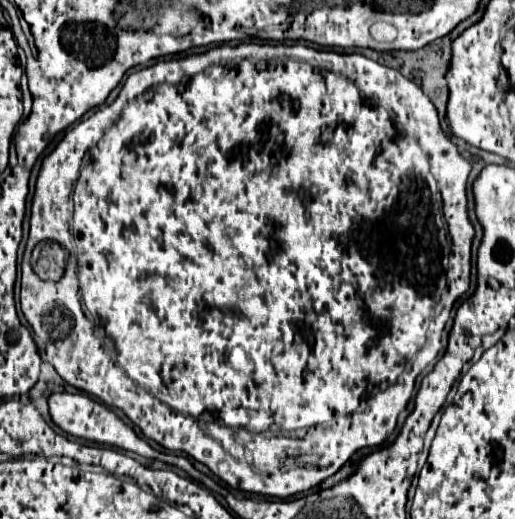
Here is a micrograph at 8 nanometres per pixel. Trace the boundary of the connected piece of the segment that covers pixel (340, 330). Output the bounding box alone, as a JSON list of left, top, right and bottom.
[20,41,475,498]

